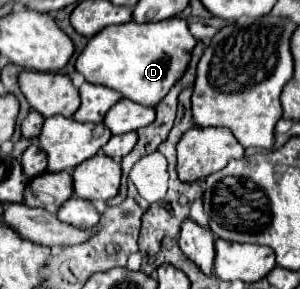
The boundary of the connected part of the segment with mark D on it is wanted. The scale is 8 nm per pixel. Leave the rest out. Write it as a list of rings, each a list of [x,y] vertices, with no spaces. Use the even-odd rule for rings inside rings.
[[[174,16],[154,24],[138,24],[130,20],[120,26],[108,26],[90,38],[76,60],[76,70],[86,82],[112,88],[120,92],[122,98],[142,106],[156,106],[186,72],[194,46],[196,40],[184,18]]]

